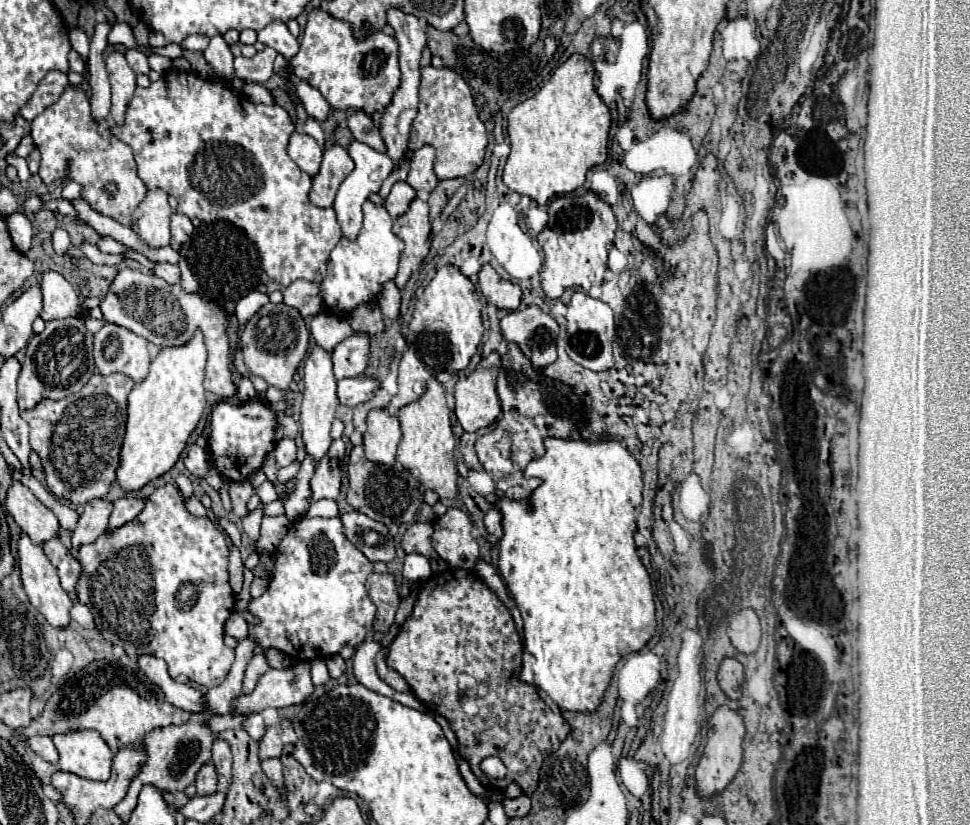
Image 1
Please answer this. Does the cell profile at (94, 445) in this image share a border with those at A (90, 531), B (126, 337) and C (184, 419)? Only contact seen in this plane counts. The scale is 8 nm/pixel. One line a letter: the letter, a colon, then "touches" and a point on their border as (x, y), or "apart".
A: touches (90, 500)
B: touches (118, 372)
C: touches (123, 433)

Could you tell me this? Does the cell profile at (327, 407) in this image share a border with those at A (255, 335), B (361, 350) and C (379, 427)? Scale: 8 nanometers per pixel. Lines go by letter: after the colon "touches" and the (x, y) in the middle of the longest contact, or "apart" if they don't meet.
A: touches (306, 352)
B: touches (332, 366)
C: apart

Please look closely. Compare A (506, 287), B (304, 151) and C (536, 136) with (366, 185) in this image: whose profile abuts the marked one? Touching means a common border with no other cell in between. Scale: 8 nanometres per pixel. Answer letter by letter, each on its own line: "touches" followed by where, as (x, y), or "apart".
A: apart
B: apart
C: apart

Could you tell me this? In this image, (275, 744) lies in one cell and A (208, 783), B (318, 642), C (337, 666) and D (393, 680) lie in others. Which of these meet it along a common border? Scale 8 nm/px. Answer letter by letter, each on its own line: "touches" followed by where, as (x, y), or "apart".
A: apart
B: apart
C: apart
D: apart

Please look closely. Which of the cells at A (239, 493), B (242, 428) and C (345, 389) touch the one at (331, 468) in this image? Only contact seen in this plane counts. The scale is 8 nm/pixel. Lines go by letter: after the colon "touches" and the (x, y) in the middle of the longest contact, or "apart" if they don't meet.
A: apart
B: apart
C: apart

